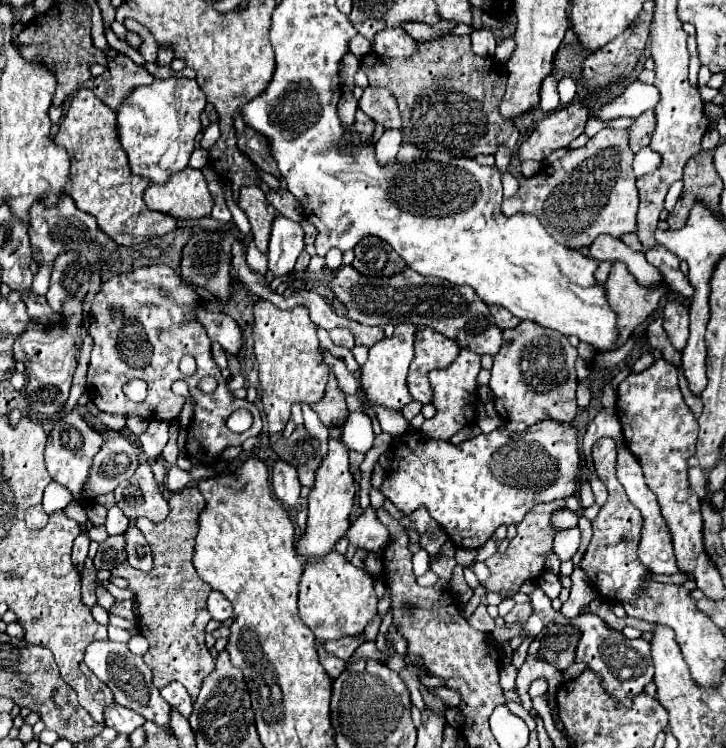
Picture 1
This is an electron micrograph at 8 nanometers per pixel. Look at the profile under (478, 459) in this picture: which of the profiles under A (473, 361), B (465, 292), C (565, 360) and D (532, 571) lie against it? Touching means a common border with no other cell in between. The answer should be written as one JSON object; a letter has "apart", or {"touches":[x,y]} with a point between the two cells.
{"A":{"touches":[433,438]},"B":"apart","C":{"touches":[551,419]},"D":{"touches":[538,504]}}

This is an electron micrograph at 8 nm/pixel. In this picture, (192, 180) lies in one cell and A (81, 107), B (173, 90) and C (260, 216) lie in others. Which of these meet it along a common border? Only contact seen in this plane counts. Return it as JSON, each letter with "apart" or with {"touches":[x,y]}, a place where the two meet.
{"A":{"touches":[156,210]},"B":{"touches":[170,178]},"C":"apart"}

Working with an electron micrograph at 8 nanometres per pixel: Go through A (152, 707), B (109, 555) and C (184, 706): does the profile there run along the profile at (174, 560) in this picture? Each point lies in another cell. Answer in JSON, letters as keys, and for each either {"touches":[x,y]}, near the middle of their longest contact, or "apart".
{"A":{"touches":[151,673]},"B":{"touches":[117,565]},"C":{"touches":[181,684]}}

